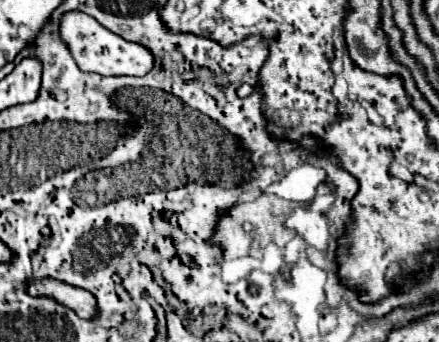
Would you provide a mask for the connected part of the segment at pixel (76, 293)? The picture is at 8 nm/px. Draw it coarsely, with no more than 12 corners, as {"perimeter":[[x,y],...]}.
{"perimeter":[[54,278],[28,280],[30,296],[46,296],[94,316],[94,296]]}

